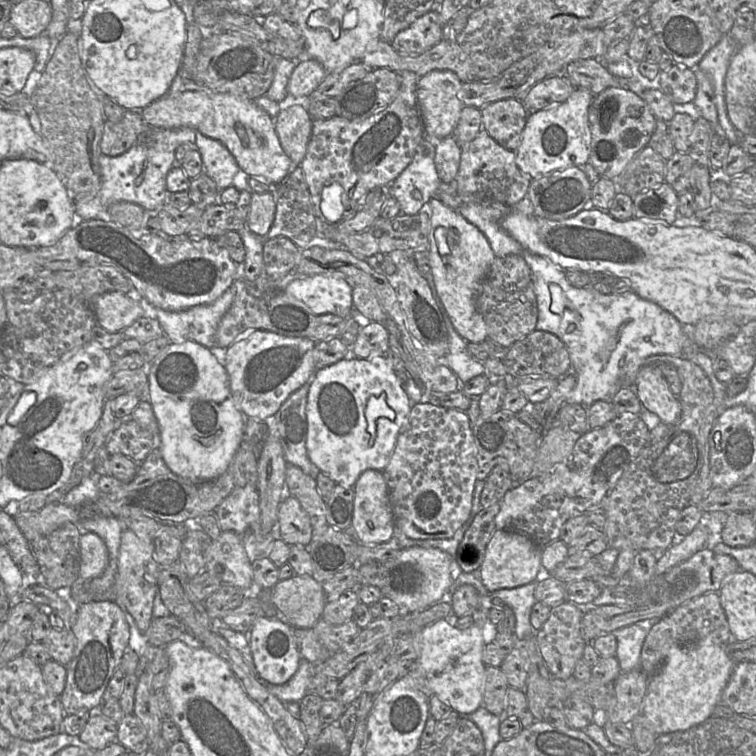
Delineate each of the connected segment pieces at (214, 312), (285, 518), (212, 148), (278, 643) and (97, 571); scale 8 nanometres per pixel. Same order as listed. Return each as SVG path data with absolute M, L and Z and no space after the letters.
M234 283L215 301L187 310L168 311L157 308L156 319L171 343L193 341L211 349L217 361L224 365L227 348L215 346L215 334L220 320L229 310L236 294Z
M286 495L281 501L278 514L281 539L292 546L306 546L312 538L312 525L299 500Z
M197 131L195 146L201 154L203 172L216 183L219 191L232 186L239 167L229 150L221 142Z
M260 616L253 623L248 641L253 656L255 673L266 684L283 685L297 672L301 655L293 632L294 627L277 618Z
M95 534L80 537L80 571L83 581L101 576L108 567L109 555L105 543Z

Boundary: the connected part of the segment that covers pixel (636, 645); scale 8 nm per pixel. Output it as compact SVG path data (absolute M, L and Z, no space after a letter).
M632 624L612 633L617 643L615 656L622 672L640 668L640 653L649 630L649 627Z

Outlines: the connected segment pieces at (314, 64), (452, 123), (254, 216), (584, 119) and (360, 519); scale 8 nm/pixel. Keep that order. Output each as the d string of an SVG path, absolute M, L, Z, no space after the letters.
M315 59L297 61L287 85L288 96L308 97L326 76L323 66Z
M432 70L419 77L417 101L425 138L440 140L453 135L464 106L459 99L461 84L458 76L450 70Z
M273 192L251 193L247 228L254 234L265 237L275 219L276 199Z
M578 88L563 103L529 114L515 160L530 180L572 166L581 168L588 162L592 139L589 108L594 96L589 90Z
M365 470L354 486L352 525L362 545L377 545L394 535L394 516L383 471Z

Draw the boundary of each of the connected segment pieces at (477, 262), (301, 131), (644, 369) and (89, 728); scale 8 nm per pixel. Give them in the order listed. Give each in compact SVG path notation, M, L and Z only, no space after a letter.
M437 196L427 203L432 210L428 251L437 294L456 332L468 343L483 342L488 337L487 326L477 310L476 298L496 256L486 236L457 209L444 204Z
M300 104L284 105L274 120L276 134L293 165L301 165L312 131L312 119Z
M643 365L636 375L634 389L642 409L654 413L662 423L672 426L678 422L680 402L658 367Z
M90 712L90 717L80 734L84 745L99 751L117 741L118 724L98 712Z

